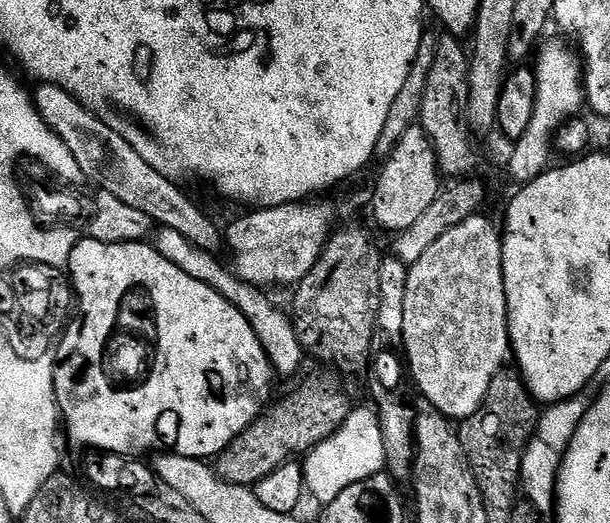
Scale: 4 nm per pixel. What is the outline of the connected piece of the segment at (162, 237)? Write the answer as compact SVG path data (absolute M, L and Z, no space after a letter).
M172 227L159 228L153 234L152 244L161 257L168 259L168 263L176 263L176 267L180 267L180 271L184 271L184 275L192 275L192 279L200 279L200 283L208 283L208 287L212 287L212 291L224 295L224 299L228 299L228 303L232 303L242 312L244 319L248 319L252 331L256 331L256 339L260 339L270 360L270 366L274 368L274 372L279 378L290 377L301 367L304 350L302 344L298 342L293 320L287 314L285 317L276 306L270 305L269 299L262 294L265 292L259 286L249 285L248 282L242 281L234 273L233 268L226 266L225 269L217 261L219 258L215 254L188 243L188 239L184 239L184 235L180 235L180 231L172 231Z

